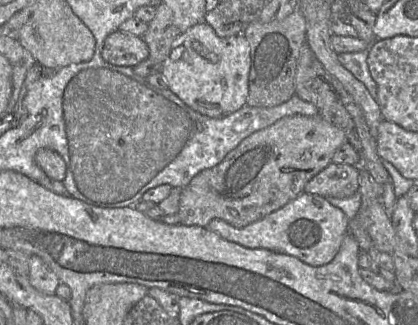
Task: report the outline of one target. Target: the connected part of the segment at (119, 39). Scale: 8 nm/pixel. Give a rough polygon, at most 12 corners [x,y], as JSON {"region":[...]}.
{"region":[[118,29],[106,37],[102,57],[134,67],[149,58],[142,37]]}

